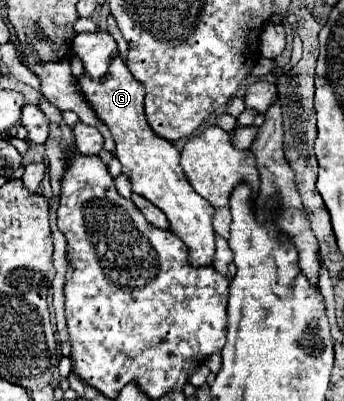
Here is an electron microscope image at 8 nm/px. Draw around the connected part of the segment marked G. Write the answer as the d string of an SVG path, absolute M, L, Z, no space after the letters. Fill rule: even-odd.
M117 55L103 79L81 75L77 81L99 119L111 129L115 139L115 157L121 161L123 173L131 179L133 193L149 199L167 215L169 231L179 235L187 245L191 265L213 265L215 231L211 227L211 217L215 209L199 193L195 193L195 189L187 181L179 165L179 151L175 149L175 145L149 129L143 109L143 85L131 75L127 63L121 59L121 55Z

